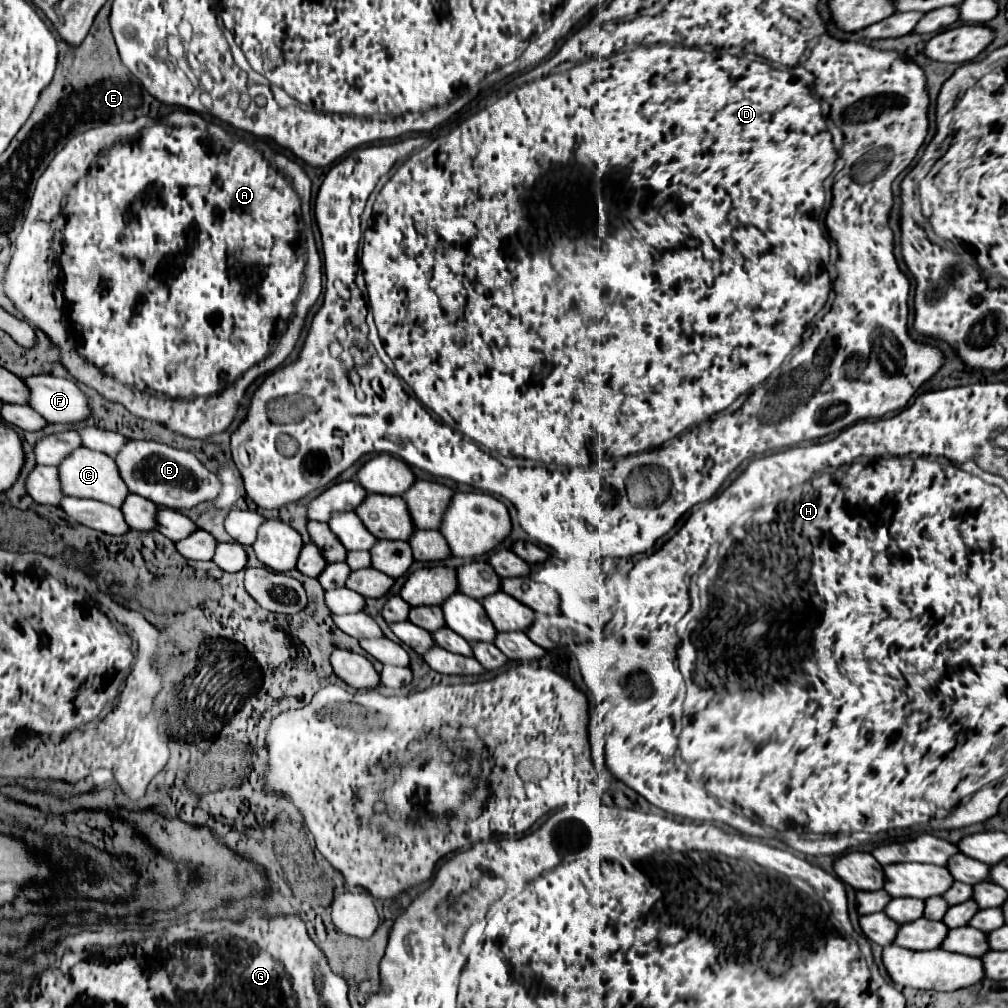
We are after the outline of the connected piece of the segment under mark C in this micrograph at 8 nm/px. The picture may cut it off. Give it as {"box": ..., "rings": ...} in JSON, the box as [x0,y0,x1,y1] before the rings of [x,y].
{"box":[57,446,129,508],"rings":[[[83,446],[75,448],[67,458],[61,460],[61,464],[57,466],[57,472],[61,482],[61,492],[65,496],[69,494],[77,498],[93,498],[119,508],[121,500],[125,500],[125,496],[129,494],[129,490],[125,488],[125,482],[121,480],[121,476],[117,476],[117,466],[113,464],[113,458],[103,452],[95,452]]]}

